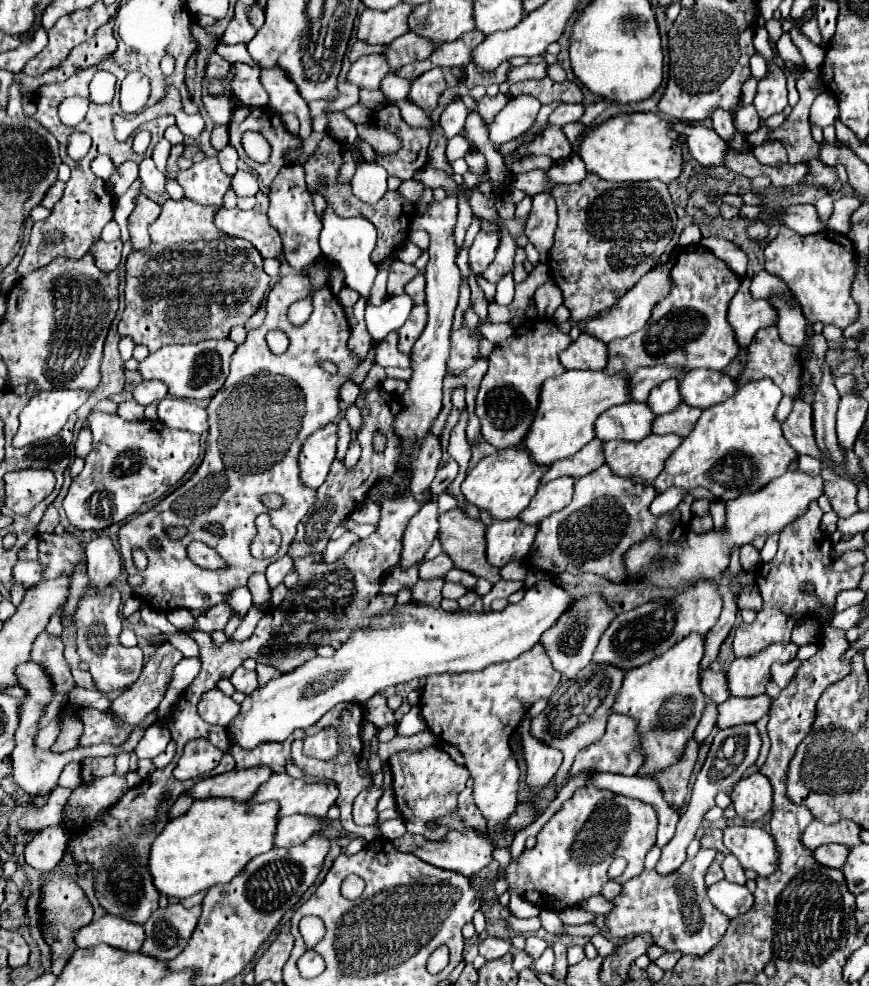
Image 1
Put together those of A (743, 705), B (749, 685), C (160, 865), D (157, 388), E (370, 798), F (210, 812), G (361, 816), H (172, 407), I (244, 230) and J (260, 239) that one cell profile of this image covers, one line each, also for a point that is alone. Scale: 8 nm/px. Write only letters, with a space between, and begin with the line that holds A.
A
B
C F
D
E G
H
I J

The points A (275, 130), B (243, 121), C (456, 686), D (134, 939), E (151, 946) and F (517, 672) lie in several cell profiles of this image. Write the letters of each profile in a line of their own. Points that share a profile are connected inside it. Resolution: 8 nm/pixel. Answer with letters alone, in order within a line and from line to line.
A B
C F
D
E

